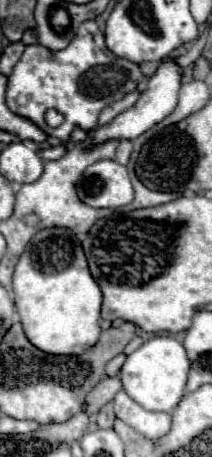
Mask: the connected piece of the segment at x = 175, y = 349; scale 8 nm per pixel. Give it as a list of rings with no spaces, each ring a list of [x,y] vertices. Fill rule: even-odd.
[[[154,336],[126,358],[120,370],[120,380],[126,394],[130,394],[130,398],[136,400],[142,408],[156,412],[172,412],[186,392],[184,388],[188,370],[190,362],[186,358],[184,346],[172,336]]]

